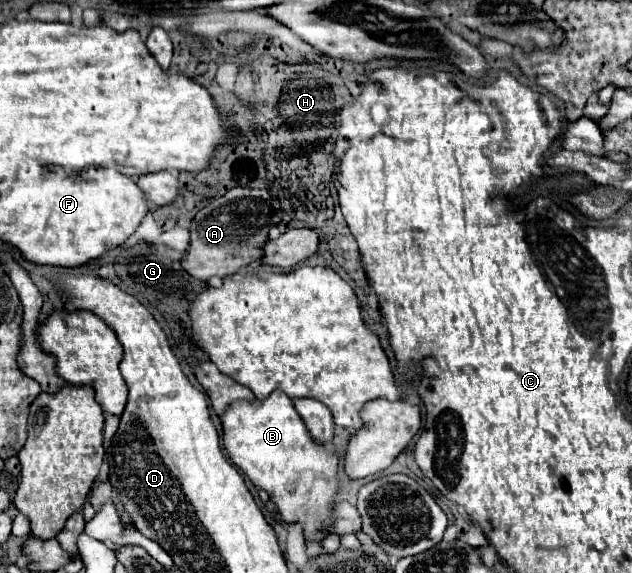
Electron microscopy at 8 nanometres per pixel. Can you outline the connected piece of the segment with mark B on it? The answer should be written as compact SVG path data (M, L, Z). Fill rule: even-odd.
M272 392L266 400L234 402L220 418L222 418L222 428L224 428L224 446L232 462L250 478L254 486L270 494L270 500L276 504L286 524L300 524L304 530L304 538L320 544L330 534L328 526L334 524L332 510L340 494L340 484L338 484L340 456L334 450L334 446L320 444L310 436L302 418L294 410L292 400L284 392Z

